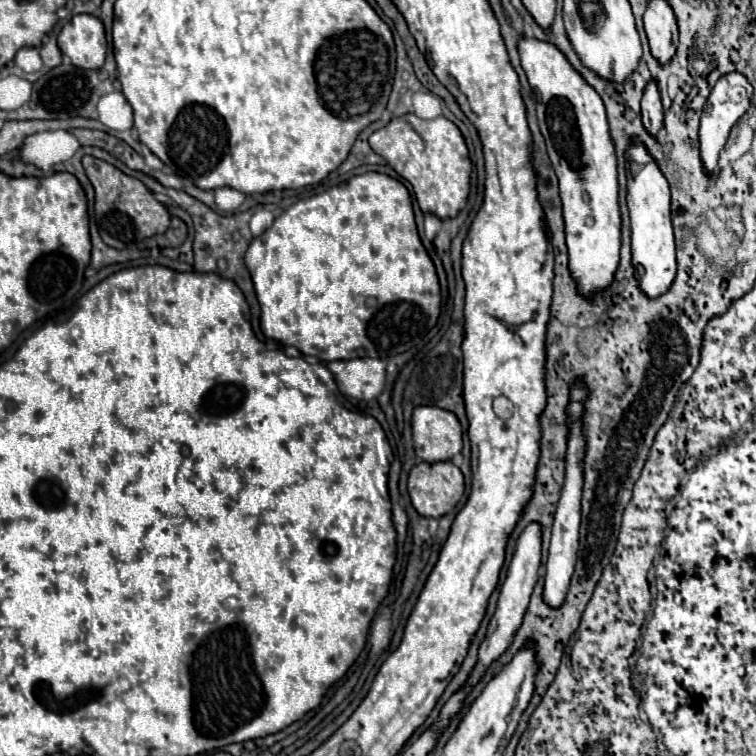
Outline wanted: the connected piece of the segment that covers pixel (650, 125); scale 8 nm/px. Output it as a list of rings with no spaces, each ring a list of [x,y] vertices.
[[[655,80],[647,82],[645,86],[643,98],[641,98],[641,118],[649,134],[657,136],[663,124],[663,106],[661,106],[661,96],[659,96],[659,88]]]

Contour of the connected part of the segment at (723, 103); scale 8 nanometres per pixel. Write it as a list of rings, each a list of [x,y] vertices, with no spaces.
[[[729,72],[717,80],[717,84],[713,86],[713,90],[705,102],[705,110],[701,116],[701,128],[699,128],[699,142],[701,142],[701,160],[703,160],[705,170],[709,174],[717,168],[719,154],[721,154],[727,138],[729,138],[733,124],[749,110],[749,100],[751,100],[749,88],[753,88],[753,86],[749,84],[745,74]]]

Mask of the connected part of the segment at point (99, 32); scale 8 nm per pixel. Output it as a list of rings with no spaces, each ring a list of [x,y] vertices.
[[[75,14],[59,34],[59,48],[77,68],[101,68],[107,52],[103,22],[91,14]]]

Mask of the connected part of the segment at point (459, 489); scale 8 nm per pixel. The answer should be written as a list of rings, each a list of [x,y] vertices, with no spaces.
[[[419,462],[409,474],[409,496],[415,510],[425,518],[441,518],[463,496],[463,474],[453,462]]]

